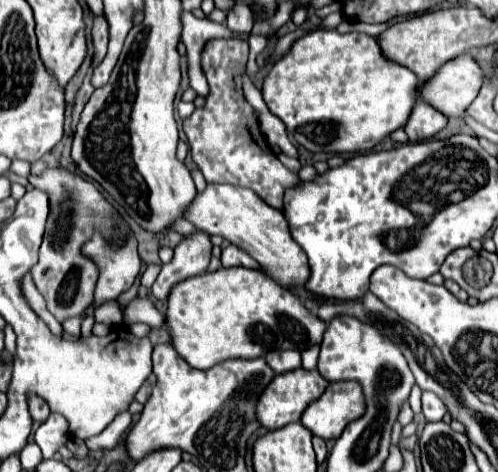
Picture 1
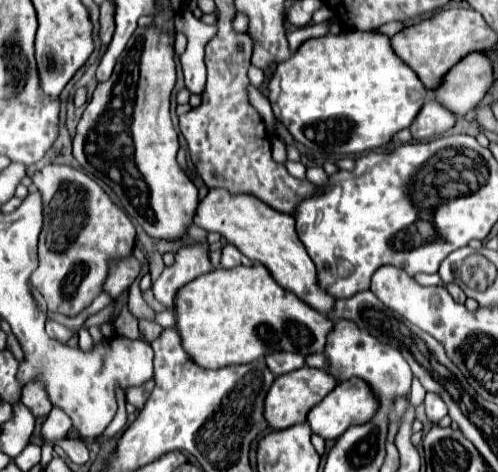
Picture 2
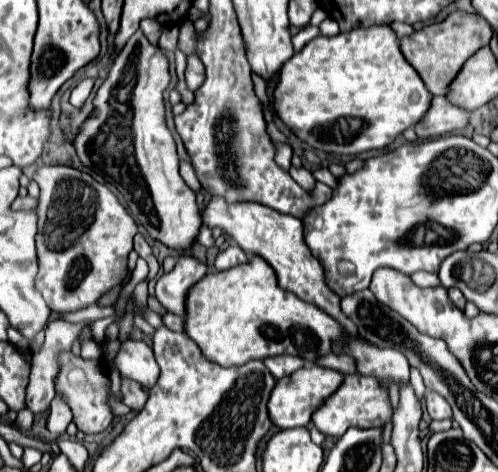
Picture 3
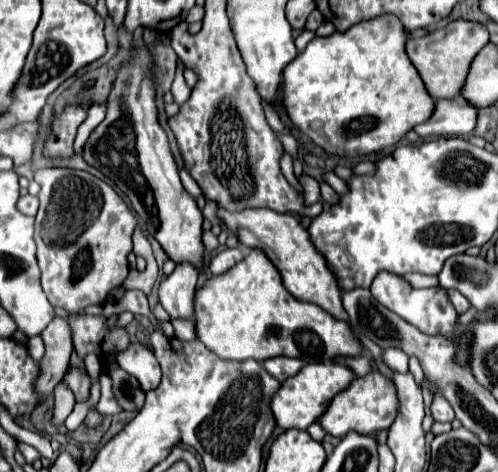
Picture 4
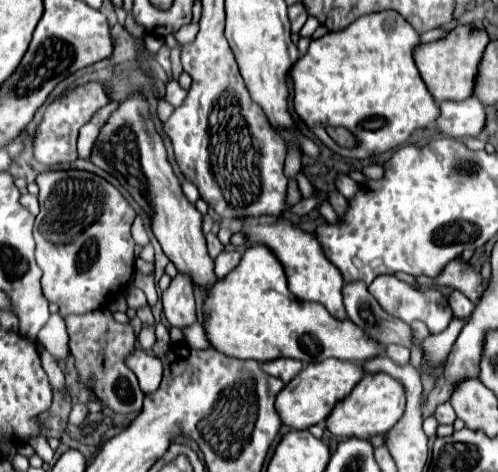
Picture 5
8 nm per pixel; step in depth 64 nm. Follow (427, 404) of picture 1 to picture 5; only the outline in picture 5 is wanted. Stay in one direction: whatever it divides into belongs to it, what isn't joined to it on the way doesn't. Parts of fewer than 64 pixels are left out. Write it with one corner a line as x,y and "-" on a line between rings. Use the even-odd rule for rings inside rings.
444,402
444,404
436,406
434,418
438,420
438,424
452,424
456,420
456,414
452,412
452,406
448,402

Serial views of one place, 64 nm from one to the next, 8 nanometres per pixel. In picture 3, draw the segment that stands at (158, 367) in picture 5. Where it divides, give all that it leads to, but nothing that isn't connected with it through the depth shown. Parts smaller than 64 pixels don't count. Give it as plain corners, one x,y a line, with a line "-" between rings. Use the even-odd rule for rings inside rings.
142,340
122,342
114,358
114,368
120,372
120,376
136,380
146,388
152,388
158,380
158,366
152,348

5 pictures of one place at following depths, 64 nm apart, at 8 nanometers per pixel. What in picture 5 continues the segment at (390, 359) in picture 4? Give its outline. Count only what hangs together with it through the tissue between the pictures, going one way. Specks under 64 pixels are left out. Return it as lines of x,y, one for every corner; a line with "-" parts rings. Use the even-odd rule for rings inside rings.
392,344
392,346
388,346
388,348
386,348
386,356
388,356
388,358
392,358
396,364
404,366
404,364
408,362
408,358
410,358
410,350
408,350
408,348
404,348
404,346

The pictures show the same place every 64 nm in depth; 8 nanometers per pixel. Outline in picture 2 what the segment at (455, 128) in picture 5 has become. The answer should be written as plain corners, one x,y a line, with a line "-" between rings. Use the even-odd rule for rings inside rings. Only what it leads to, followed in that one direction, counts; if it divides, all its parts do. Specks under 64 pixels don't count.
432,96
424,100
426,104
420,108
416,120
410,126
412,140
430,140
440,136
442,132
450,130
458,116
448,112
444,106
440,106

